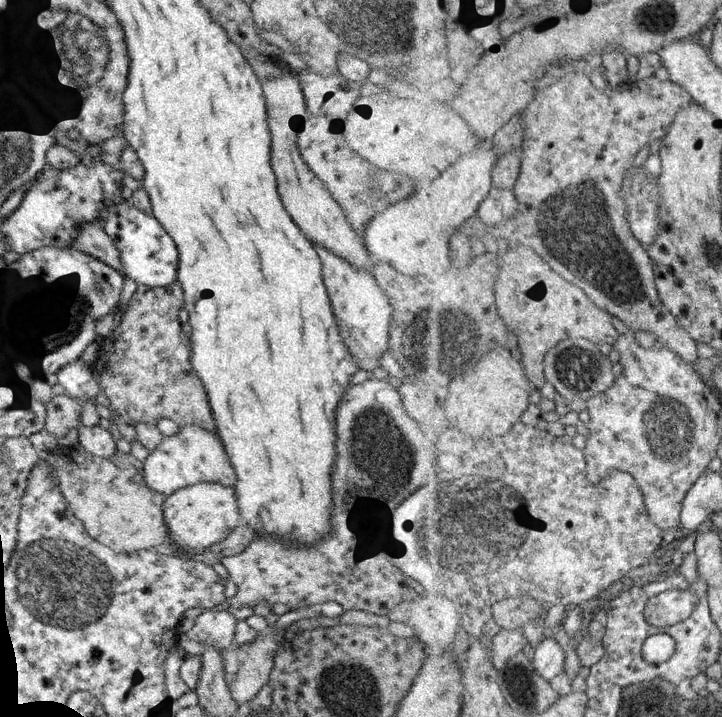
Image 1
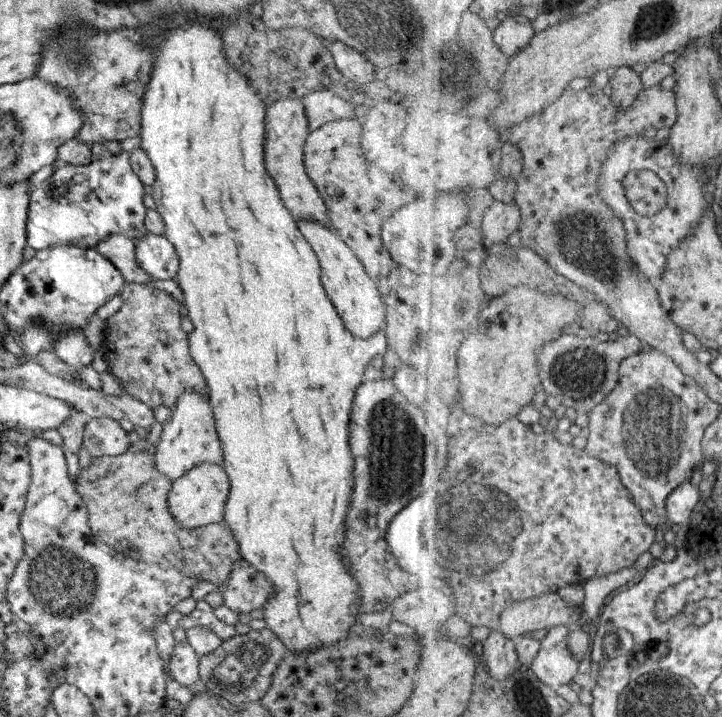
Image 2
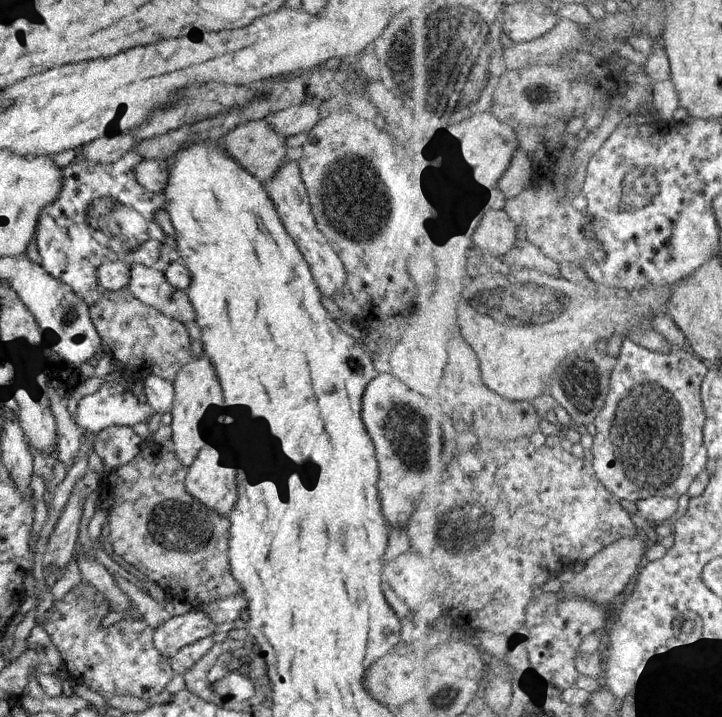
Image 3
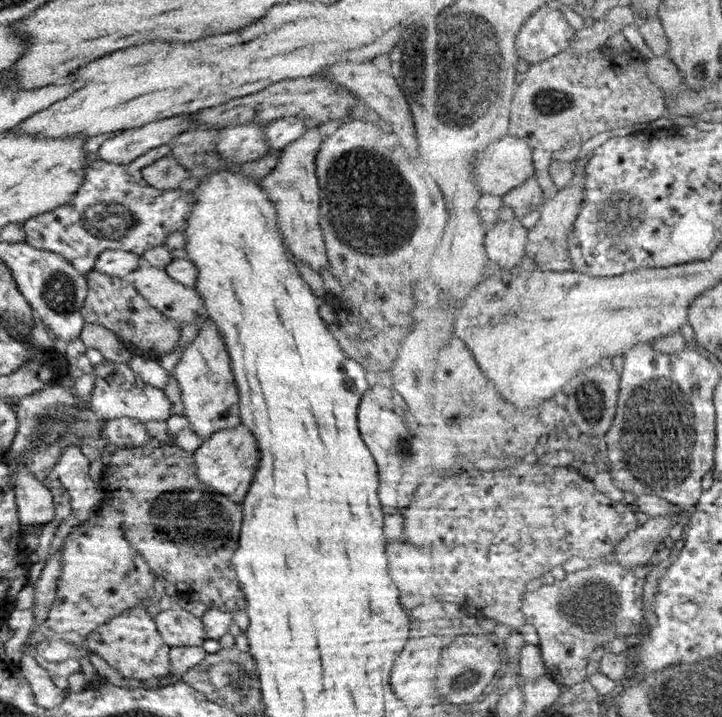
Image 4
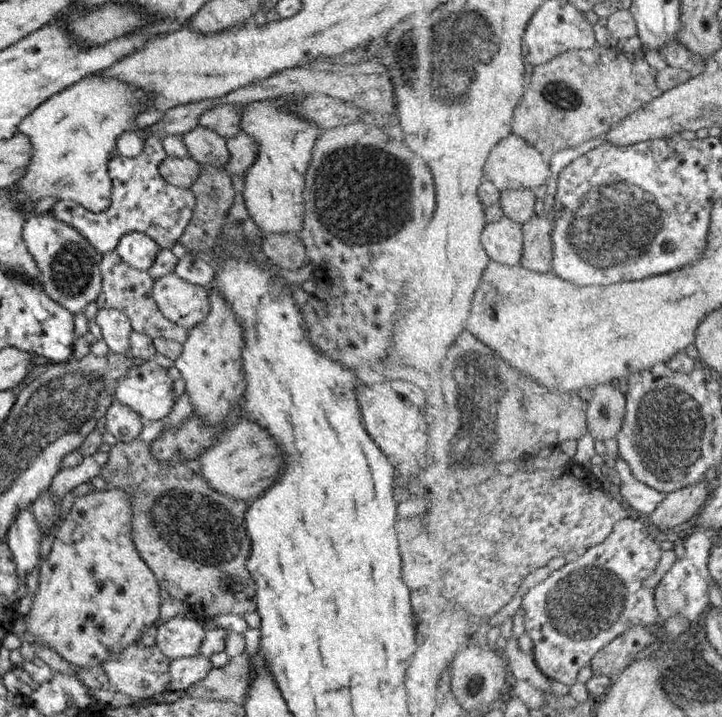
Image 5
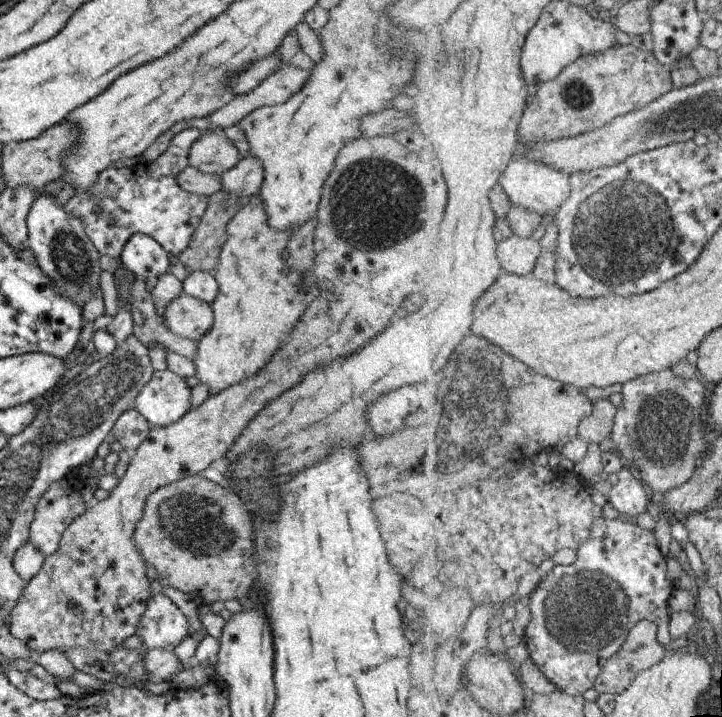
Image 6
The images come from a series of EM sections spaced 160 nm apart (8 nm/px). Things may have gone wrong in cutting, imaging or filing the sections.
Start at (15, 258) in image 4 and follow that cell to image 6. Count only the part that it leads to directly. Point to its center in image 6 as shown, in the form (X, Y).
(63, 252)

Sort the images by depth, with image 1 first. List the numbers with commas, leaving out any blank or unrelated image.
1, 2, 3, 4, 5, 6

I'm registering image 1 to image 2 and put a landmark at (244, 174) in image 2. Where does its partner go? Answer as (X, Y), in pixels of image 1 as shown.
(243, 169)

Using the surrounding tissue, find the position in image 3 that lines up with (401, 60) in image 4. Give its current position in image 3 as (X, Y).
(387, 54)

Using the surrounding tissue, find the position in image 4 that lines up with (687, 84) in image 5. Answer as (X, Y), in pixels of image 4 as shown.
(686, 80)

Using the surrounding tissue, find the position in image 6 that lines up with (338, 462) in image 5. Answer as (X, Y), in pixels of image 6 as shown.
(329, 453)

